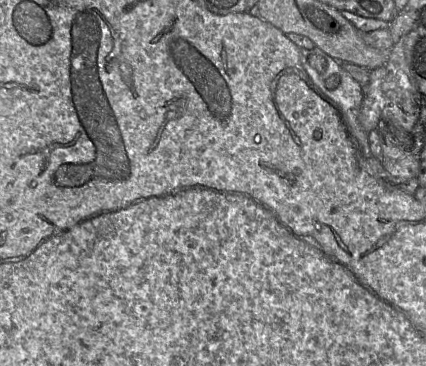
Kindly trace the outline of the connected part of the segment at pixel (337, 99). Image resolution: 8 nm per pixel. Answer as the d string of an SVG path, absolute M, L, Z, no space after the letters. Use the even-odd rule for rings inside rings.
M315 46L312 49L300 48L300 62L311 83L327 97L341 113L348 132L357 140L365 159L371 157L368 133L359 122L359 111L363 102L363 87L353 79L334 58ZM312 55L321 56L325 60L324 71L315 70L308 59ZM330 76L339 77L339 85L329 89L324 81Z

